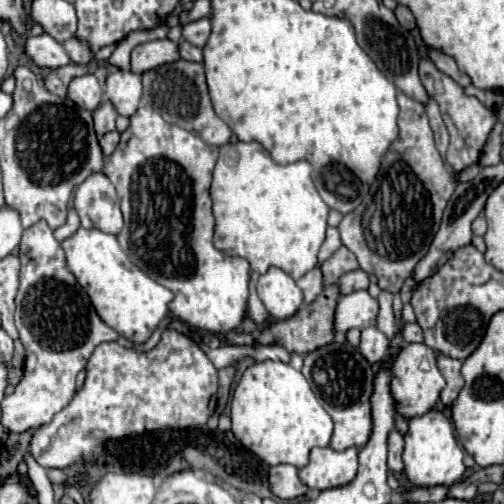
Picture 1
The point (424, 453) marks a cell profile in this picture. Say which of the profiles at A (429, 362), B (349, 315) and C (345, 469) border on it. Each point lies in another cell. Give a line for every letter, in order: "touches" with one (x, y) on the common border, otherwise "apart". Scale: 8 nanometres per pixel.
A: touches (423, 414)
B: apart
C: apart

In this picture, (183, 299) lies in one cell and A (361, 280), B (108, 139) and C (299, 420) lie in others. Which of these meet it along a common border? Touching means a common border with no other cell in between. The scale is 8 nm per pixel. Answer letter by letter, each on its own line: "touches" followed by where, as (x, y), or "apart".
A: apart
B: touches (116, 147)
C: apart

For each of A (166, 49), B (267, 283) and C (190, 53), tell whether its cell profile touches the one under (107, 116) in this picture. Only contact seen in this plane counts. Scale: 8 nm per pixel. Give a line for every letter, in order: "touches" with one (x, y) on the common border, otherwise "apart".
A: apart
B: apart
C: apart

